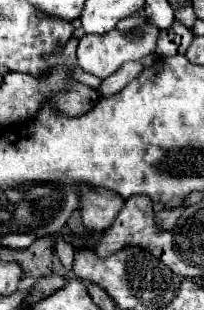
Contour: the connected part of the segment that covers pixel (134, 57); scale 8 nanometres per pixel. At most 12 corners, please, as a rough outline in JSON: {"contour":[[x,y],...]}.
{"contour":[[150,21],[140,35],[112,29],[84,35],[78,65],[106,79],[126,61],[156,51]]}

